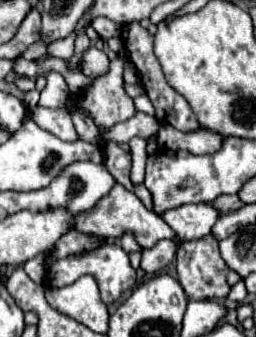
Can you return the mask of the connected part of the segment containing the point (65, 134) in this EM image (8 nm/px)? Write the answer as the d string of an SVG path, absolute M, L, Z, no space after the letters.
M35 106L29 110L29 114L33 116L35 124L47 132L51 132L53 136L57 136L59 140L65 140L65 142L73 142L77 136L75 136L75 128L73 128L73 122L71 122L71 116L65 108L57 108L57 110L51 110L51 108L41 108L41 106Z

